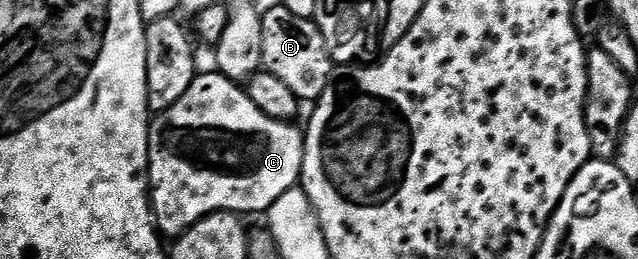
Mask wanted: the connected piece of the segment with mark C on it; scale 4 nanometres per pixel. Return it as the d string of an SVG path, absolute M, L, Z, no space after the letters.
M218 73L196 74L185 97L181 97L177 105L158 112L149 123L147 174L156 228L164 236L178 237L207 215L270 211L277 197L296 186L303 173L305 135L295 125L286 119L274 119L261 113L261 109L253 105L246 90L236 80L226 79Z

